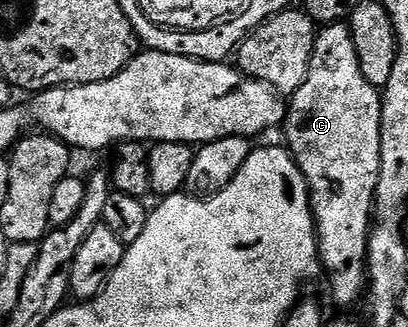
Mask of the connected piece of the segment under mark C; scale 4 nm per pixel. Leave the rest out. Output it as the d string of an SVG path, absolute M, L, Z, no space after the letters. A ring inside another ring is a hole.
M331 22L323 25L314 35L314 47L308 64L308 76L304 76L304 84L296 88L296 92L289 95L286 108L286 121L284 131L286 139L284 145L293 156L294 162L300 168L304 180L310 189L310 207L314 213L314 230L318 234L318 260L321 269L324 271L324 278L330 281L330 294L338 306L354 306L363 301L368 289L368 271L366 269L366 257L368 256L368 244L370 243L370 228L372 215L374 213L374 193L380 180L380 132L382 131L382 90L373 86L364 76L360 56L356 52L356 44L352 40L352 32L346 22Z

